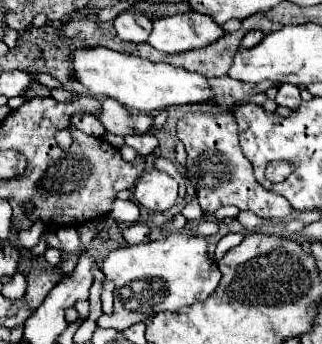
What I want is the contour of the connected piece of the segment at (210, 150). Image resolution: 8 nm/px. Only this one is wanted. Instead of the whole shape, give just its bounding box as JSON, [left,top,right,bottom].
[178,112,292,220]

